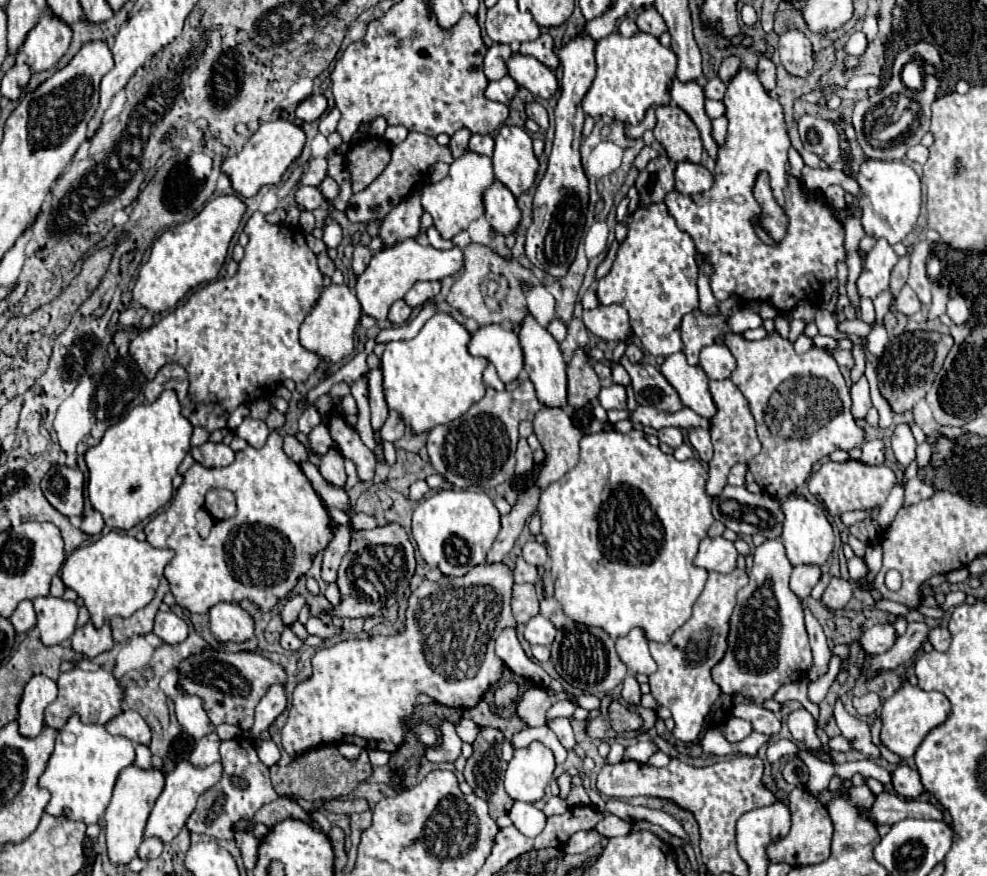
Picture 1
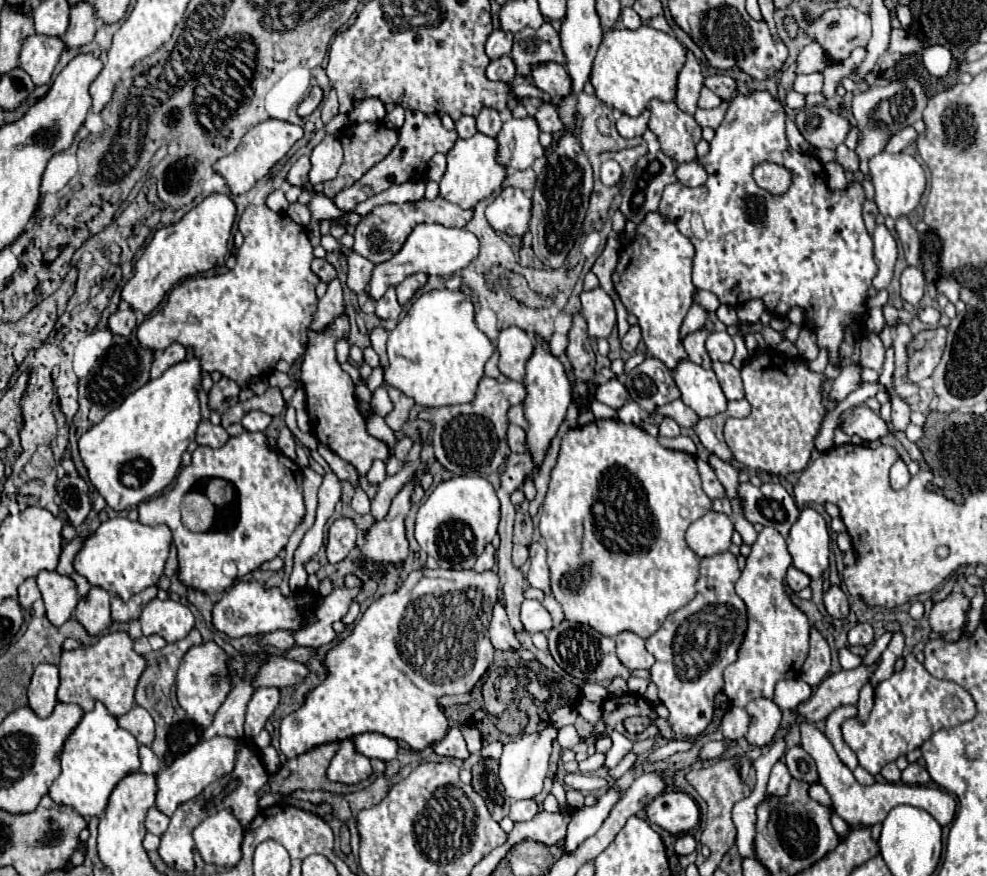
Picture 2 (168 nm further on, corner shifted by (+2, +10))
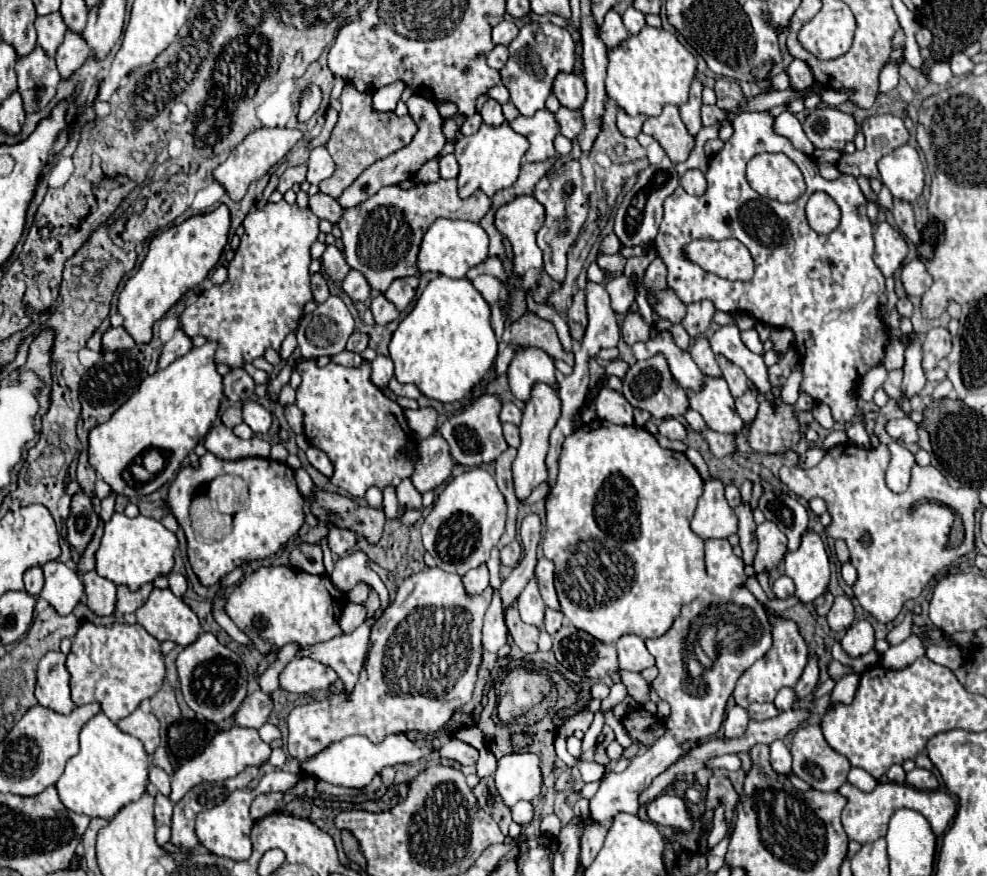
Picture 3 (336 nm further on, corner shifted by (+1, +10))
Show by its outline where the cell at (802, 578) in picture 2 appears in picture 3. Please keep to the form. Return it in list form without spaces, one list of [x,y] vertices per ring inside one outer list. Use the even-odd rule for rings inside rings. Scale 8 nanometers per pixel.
[[[779,576],[779,578],[773,582],[771,588],[773,588],[775,598],[779,598],[779,600],[785,600],[785,598],[793,596],[793,592],[795,592],[795,584],[793,584],[791,578],[787,578],[787,576]]]

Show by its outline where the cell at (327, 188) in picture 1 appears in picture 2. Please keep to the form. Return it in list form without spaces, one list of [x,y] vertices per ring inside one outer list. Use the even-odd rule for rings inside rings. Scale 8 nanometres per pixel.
[[[326,134],[324,140],[312,150],[310,162],[312,162],[312,170],[310,170],[312,184],[334,180],[342,164],[342,144],[338,136]]]

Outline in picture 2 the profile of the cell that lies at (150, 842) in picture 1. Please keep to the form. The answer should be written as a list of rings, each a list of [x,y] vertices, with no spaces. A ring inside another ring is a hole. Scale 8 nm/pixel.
[[[150,808],[148,816],[146,816],[146,830],[150,834],[154,834],[154,836],[162,836],[166,832],[166,828],[168,828],[168,822],[170,822],[168,816],[158,812],[156,808]]]

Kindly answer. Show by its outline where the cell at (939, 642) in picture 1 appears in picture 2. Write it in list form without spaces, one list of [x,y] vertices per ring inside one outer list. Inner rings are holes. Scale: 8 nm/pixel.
[[[948,594],[946,600],[936,602],[930,610],[930,626],[936,634],[946,634],[952,630],[964,628],[966,612],[970,608],[970,600],[962,594]]]

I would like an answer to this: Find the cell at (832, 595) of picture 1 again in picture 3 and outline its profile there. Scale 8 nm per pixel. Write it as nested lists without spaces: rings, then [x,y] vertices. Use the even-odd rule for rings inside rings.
[[[837,596],[827,614],[829,628],[833,632],[843,632],[853,624],[853,620],[855,620],[855,610],[853,610],[851,600],[847,596]]]

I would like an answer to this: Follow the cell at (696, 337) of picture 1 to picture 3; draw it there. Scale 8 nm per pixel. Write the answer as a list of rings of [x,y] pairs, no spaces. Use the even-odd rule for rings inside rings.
[[[699,336],[695,340],[695,344],[689,348],[689,354],[691,354],[691,358],[695,360],[695,364],[701,368],[701,372],[705,376],[715,376],[715,378],[721,376],[721,368],[717,364],[715,354],[713,354],[713,350],[709,346],[709,340],[705,336]]]

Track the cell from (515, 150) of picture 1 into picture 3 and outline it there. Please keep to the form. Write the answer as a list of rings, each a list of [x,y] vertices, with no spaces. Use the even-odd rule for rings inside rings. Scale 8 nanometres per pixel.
[[[547,108],[539,110],[539,114],[531,118],[519,116],[511,122],[511,128],[519,134],[525,134],[529,140],[529,150],[525,154],[527,162],[539,162],[555,156],[553,140],[559,134],[559,124],[555,120],[555,114]]]

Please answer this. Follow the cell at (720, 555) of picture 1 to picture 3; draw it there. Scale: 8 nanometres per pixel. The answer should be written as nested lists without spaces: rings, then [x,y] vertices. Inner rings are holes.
[[[709,476],[705,480],[705,488],[691,520],[691,528],[703,540],[729,538],[737,532],[737,516],[725,500],[725,486],[719,478]]]

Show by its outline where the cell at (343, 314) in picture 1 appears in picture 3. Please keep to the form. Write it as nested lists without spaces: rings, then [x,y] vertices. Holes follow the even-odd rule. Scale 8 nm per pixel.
[[[363,360],[357,368],[345,368],[339,364],[330,362],[325,368],[317,368],[313,362],[301,362],[297,364],[297,372],[301,376],[301,384],[297,386],[297,400],[295,406],[303,412],[303,432],[311,446],[319,448],[327,454],[327,458],[333,464],[333,476],[331,484],[343,488],[345,492],[363,498],[367,488],[377,486],[379,490],[385,490],[385,486],[399,486],[403,478],[411,478],[415,464],[417,464],[417,444],[413,440],[413,434],[409,430],[409,424],[405,420],[403,408],[389,400],[381,388],[377,388],[371,382],[370,362]]]

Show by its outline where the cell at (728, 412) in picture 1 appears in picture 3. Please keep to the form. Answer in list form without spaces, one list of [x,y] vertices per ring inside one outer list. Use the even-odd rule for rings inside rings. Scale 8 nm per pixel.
[[[717,356],[717,362],[723,370],[723,378],[729,384],[729,390],[733,396],[743,396],[743,392],[747,390],[747,376],[743,374],[743,370],[739,366],[735,366],[731,360],[727,360],[725,356]]]

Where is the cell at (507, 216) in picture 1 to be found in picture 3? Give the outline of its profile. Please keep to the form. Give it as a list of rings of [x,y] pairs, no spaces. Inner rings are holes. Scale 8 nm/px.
[[[523,196],[515,198],[515,202],[509,202],[507,206],[501,206],[495,214],[495,226],[497,230],[509,238],[513,246],[513,272],[517,276],[523,276],[529,268],[543,268],[543,252],[535,242],[535,236],[539,228],[545,222],[545,208],[533,198],[533,196]]]

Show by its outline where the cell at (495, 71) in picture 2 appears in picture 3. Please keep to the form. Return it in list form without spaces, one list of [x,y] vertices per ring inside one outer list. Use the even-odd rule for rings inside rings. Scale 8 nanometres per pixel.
[[[495,46],[493,50],[491,50],[491,54],[487,56],[487,64],[491,66],[491,68],[495,68],[495,70],[501,70],[503,66],[505,66],[505,62],[507,62],[507,56],[509,56],[509,52],[507,52],[507,46]]]

